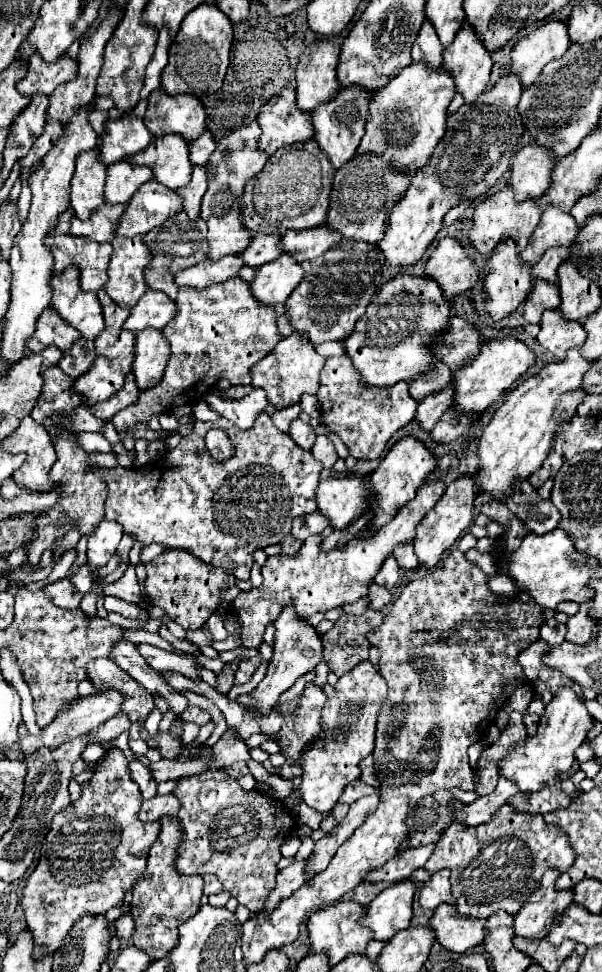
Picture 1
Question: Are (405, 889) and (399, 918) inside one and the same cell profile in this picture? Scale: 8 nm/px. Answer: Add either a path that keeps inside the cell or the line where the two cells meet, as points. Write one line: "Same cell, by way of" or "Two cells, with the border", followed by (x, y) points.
Same cell, by way of (399, 904)

